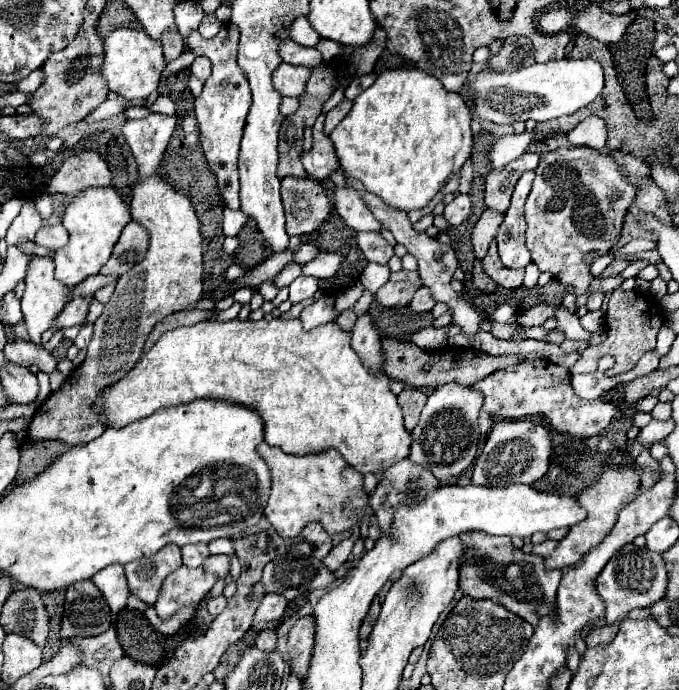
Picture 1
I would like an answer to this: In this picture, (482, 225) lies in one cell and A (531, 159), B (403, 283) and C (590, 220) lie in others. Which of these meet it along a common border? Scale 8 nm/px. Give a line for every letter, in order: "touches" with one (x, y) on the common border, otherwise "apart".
A: touches (495, 210)
B: apart
C: apart

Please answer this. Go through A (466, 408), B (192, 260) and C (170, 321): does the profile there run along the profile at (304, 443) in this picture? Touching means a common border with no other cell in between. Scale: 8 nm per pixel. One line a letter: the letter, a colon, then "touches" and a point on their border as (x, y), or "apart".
A: touches (410, 445)
B: touches (110, 387)
C: touches (174, 329)

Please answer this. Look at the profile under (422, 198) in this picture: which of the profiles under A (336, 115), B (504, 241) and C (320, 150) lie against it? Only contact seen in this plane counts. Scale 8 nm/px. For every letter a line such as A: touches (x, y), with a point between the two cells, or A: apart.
A: touches (343, 118)
B: apart
C: touches (335, 151)

